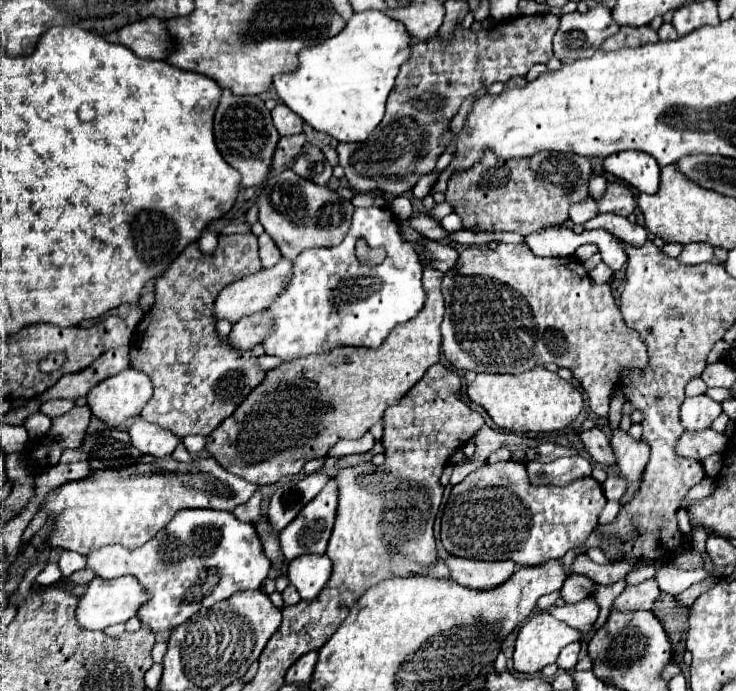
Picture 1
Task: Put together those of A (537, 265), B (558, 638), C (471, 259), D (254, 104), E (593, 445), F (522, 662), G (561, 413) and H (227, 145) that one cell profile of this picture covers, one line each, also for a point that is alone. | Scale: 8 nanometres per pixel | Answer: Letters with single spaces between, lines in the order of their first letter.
A C
B F
D H
E
G

